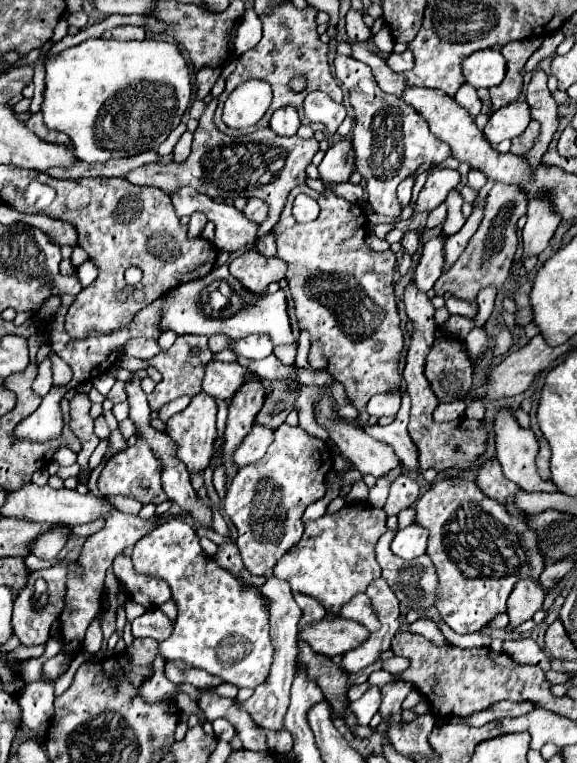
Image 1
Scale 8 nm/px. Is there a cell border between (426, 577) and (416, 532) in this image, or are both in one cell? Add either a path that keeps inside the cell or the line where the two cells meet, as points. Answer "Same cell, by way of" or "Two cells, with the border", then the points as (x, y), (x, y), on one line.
Two cells, with the border (398, 531), (390, 545), (391, 552), (395, 556), (401, 557), (403, 560), (412, 560), (426, 554)

